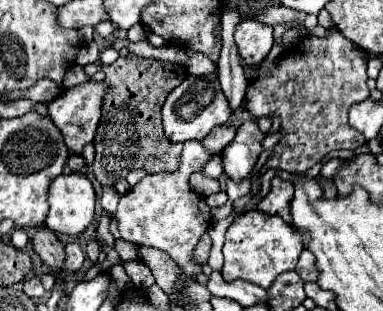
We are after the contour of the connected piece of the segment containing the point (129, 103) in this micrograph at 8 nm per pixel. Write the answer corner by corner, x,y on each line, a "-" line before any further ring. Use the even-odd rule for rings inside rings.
125,56
111,66
101,64
109,90
103,96
103,114
95,134
95,160
91,170
101,186
113,188
117,180
125,180
131,170
143,168
149,174
173,172
179,166
183,144
171,144
161,126
161,106
167,94
177,88
187,76
187,68
173,62
159,62
151,58
-
135,158
165,158
165,160
135,160

